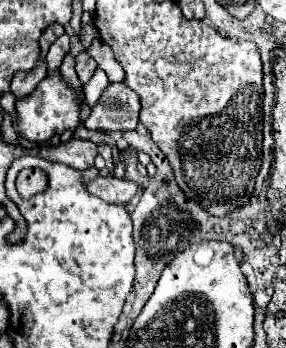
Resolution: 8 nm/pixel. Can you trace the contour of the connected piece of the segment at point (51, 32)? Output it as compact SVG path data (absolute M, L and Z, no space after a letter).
M60 24L48 26L48 28L44 30L44 34L42 34L42 38L40 38L40 60L46 60L46 52L48 52L50 44L52 44L56 38L60 38L62 34L64 34L64 26L60 26Z

